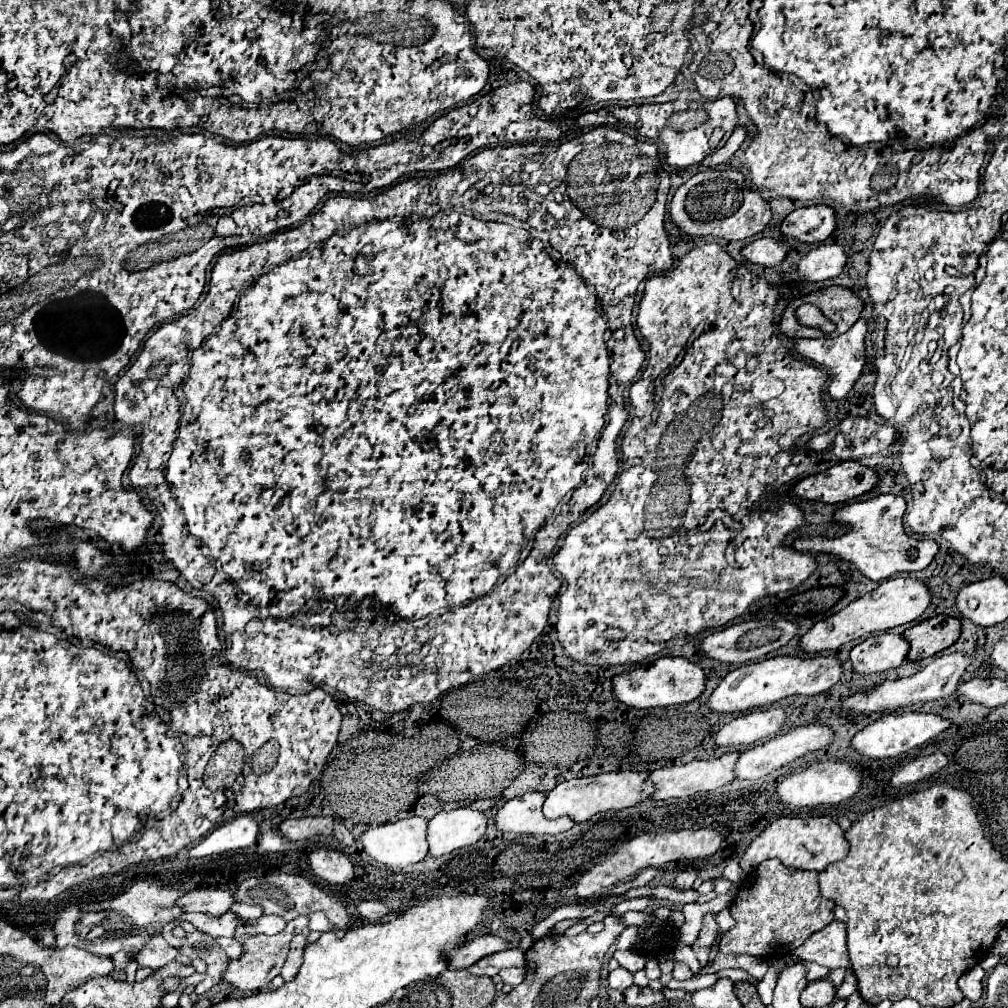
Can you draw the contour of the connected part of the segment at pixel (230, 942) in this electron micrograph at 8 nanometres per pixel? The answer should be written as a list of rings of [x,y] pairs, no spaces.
[[[217,937],[217,943],[225,949],[225,953],[231,957],[231,959],[237,959],[241,957],[241,945],[235,941],[235,939],[227,939],[227,937]]]

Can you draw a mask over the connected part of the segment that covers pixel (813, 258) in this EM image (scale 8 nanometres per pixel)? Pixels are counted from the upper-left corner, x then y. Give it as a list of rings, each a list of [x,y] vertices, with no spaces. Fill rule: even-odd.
[[[821,243],[819,247],[811,249],[807,255],[799,259],[797,275],[801,279],[807,279],[809,283],[827,281],[837,277],[845,263],[847,263],[847,255],[843,253],[841,245]]]

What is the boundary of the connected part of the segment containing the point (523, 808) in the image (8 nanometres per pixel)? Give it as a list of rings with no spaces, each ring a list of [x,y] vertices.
[[[525,793],[505,801],[495,817],[493,825],[503,833],[527,833],[527,835],[557,835],[573,827],[571,819],[545,819],[541,815],[541,803],[545,793]]]

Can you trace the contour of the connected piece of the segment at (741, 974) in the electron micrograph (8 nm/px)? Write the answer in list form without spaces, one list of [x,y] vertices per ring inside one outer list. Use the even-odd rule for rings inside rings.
[[[723,969],[723,971],[719,971],[719,977],[729,977],[731,981],[749,981],[749,983],[753,983],[753,985],[757,985],[759,981],[753,977],[753,975],[749,975],[747,971],[743,971],[743,969]]]

